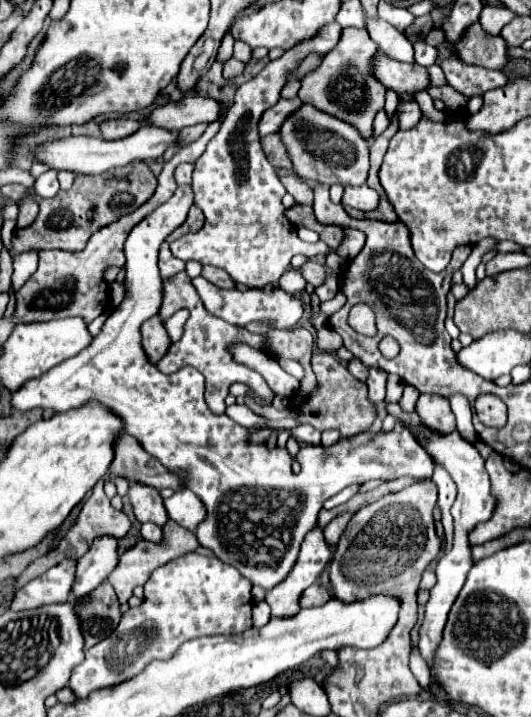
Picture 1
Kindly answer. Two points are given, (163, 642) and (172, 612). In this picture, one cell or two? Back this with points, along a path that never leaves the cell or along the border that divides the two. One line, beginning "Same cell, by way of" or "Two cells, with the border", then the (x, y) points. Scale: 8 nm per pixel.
Same cell, by way of (165, 637)

